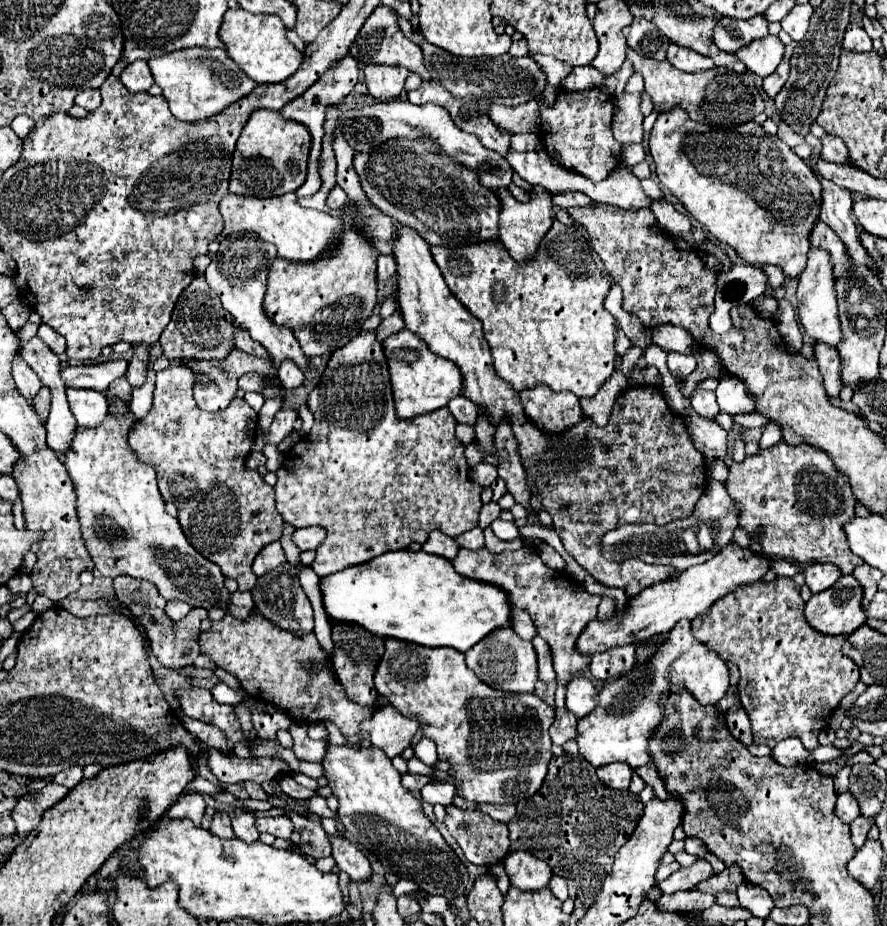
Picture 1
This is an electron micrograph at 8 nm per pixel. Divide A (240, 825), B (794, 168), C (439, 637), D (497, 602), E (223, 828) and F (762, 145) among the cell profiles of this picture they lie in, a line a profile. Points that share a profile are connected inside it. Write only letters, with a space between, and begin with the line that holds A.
A
B F
C D
E

